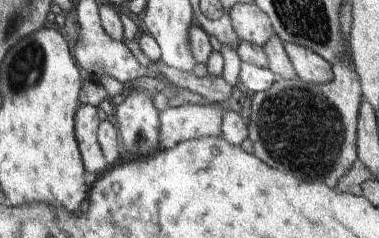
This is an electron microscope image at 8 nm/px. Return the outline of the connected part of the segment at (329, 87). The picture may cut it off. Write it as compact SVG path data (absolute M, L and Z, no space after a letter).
M350 54L331 63L333 78L323 84L305 82L300 77L295 80L280 79L266 91L256 92L250 109L248 139L252 142L252 153L268 163L270 167L290 173L308 183L326 183L330 189L336 187L338 180L350 171L357 157L357 121L360 102L363 99L361 83Z

